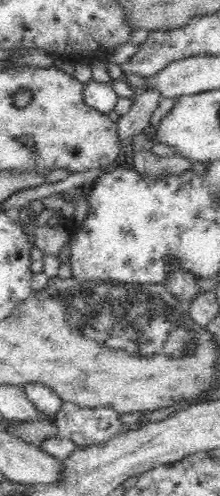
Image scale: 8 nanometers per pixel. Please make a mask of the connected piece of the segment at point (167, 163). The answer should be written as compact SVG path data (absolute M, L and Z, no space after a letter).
M148 146L136 149L133 152L133 159L134 167L143 174L143 177L166 174L167 172L181 172L186 166L181 155L158 157L155 153L151 153Z

